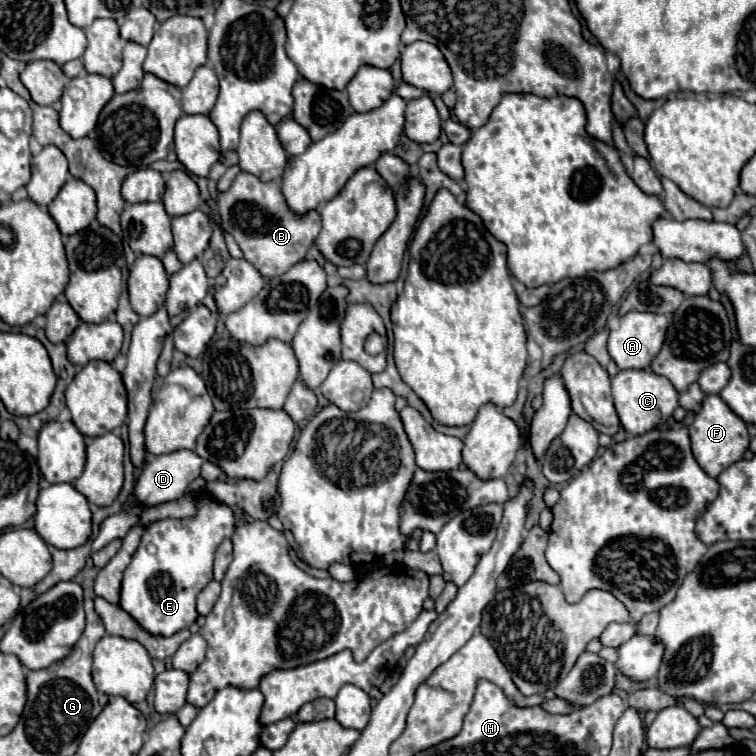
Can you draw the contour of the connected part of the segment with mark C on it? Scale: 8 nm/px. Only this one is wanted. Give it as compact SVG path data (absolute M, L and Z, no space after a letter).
M650 369L618 371L618 375L612 379L612 397L620 423L630 435L644 435L646 431L652 431L656 425L664 423L678 407L678 391L674 385Z

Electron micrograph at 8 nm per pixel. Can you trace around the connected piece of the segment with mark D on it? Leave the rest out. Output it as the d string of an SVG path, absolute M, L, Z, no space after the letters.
M190 449L152 457L138 477L134 495L140 503L156 505L180 499L188 485L200 477L202 463L202 457Z

